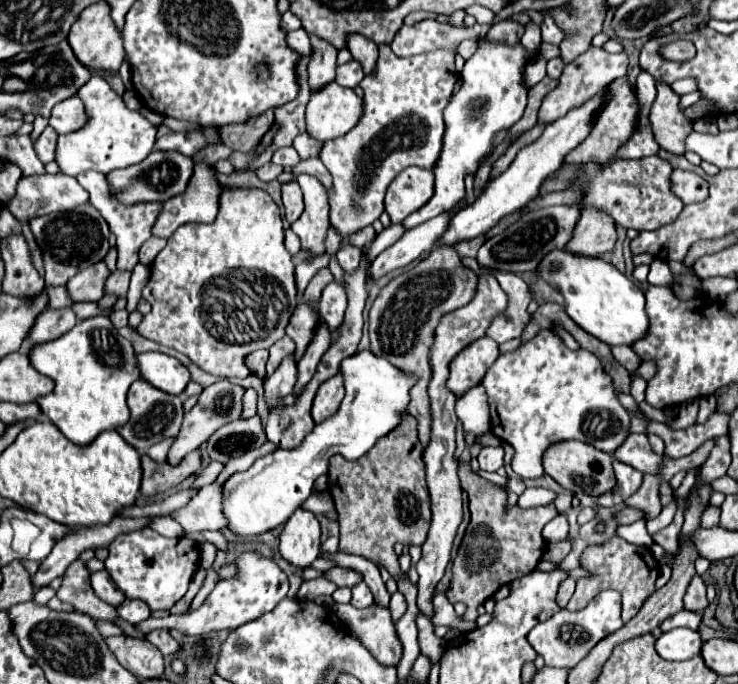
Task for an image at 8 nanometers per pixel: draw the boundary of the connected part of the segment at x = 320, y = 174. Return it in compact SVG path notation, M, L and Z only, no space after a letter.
M311 157L311 159L307 159L307 161L301 161L301 163L295 167L293 173L295 173L295 175L301 175L301 173L313 175L313 177L319 179L325 187L331 187L331 175L329 175L329 171L321 165L321 161L319 161L317 157Z

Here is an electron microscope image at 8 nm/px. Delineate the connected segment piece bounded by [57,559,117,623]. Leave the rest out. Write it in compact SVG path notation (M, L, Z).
M77 559L77 563L69 565L69 571L63 575L63 583L57 591L57 597L69 605L73 605L75 611L81 611L89 615L95 621L117 621L117 609L103 603L89 585L89 569L87 565Z

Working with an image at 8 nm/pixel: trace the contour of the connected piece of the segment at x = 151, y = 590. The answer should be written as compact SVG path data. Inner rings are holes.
M151 529L117 535L109 545L105 569L127 599L141 599L151 611L169 611L185 593L199 569L199 547L187 537L163 537Z

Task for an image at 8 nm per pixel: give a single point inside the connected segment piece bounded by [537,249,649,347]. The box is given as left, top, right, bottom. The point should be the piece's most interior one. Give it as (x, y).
(604, 302)

